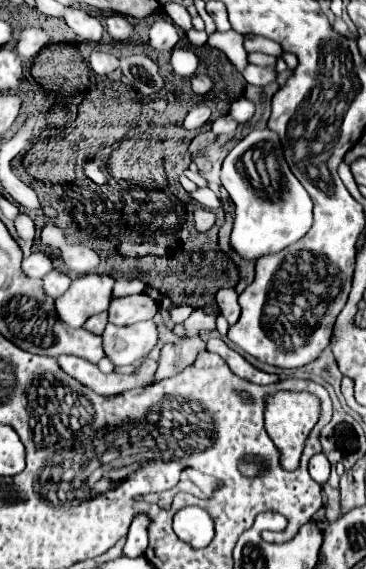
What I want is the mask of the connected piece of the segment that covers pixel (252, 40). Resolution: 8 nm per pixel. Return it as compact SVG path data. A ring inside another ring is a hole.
M248 34L244 36L243 45L248 53L262 52L274 56L278 72L283 72L287 69L286 63L281 57L283 50L278 43L262 36Z

